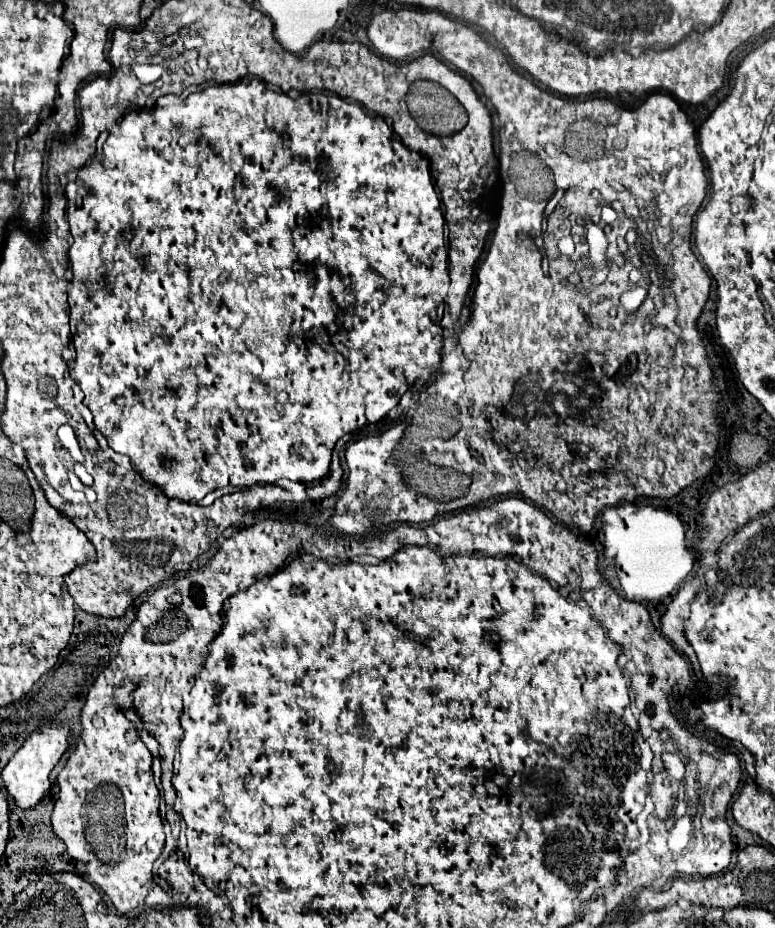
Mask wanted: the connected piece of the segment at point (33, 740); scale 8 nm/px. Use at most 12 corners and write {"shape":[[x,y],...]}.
{"shape":[[69,726],[33,732],[3,768],[21,810],[51,788],[49,774],[69,746]]}

